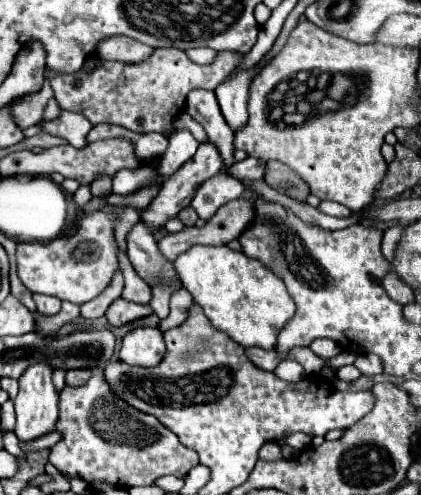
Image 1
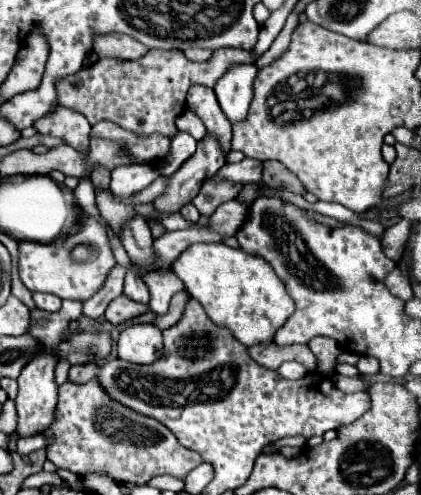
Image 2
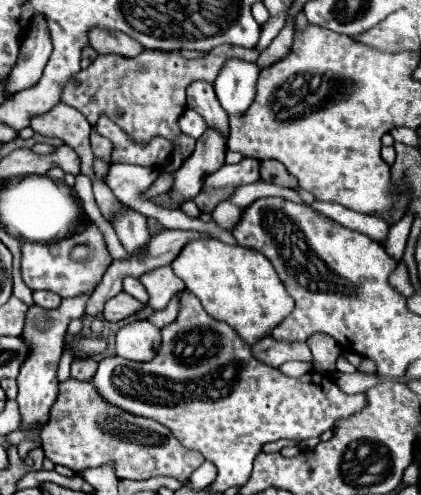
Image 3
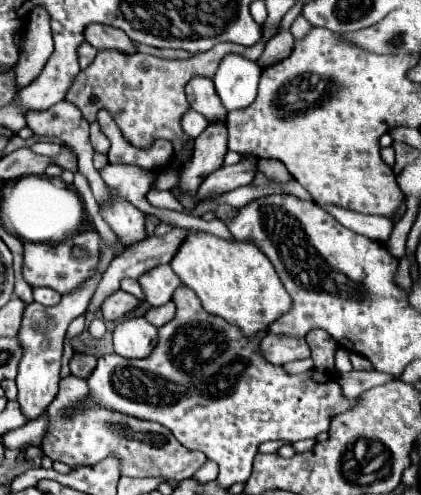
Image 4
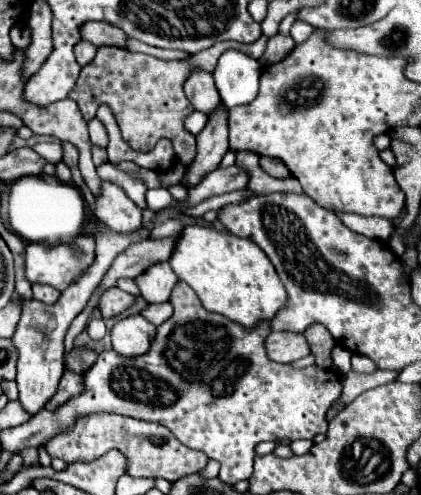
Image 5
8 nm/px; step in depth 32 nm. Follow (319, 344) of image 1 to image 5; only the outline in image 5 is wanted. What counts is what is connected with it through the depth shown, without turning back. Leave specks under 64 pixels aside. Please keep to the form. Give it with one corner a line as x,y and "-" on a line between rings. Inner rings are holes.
312,324
312,328
306,328
304,336
312,348
312,354
316,356
316,364
322,368
332,368
330,350
336,342
332,340
332,334
328,334
328,328
324,328
324,324

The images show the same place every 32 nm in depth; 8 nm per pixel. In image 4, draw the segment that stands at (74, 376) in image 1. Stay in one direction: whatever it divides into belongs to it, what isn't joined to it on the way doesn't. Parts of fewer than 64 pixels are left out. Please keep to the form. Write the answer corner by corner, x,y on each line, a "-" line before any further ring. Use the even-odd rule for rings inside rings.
74,352
74,356
70,358
70,372
74,376
86,378
88,372
92,372
92,368
96,366
96,356
86,354
86,352

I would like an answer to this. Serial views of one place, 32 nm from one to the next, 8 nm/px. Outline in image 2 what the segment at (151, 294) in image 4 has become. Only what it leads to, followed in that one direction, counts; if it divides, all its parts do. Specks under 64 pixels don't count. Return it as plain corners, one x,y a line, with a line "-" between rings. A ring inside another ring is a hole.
158,268
154,272
148,272
148,274
142,276
142,280
144,280
144,284
150,290
150,302
148,302
148,306
156,314
164,314
168,310
170,298
176,292
184,290
182,280
172,270
168,270
168,268

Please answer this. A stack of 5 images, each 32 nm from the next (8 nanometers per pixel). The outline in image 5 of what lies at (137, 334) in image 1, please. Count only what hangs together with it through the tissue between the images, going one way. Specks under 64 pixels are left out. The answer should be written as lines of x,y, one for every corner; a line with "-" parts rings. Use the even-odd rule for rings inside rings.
134,314
124,320
118,320
110,334
112,348
116,352
120,352
122,356
140,356
140,352
148,350
148,344
156,334
156,326
148,322
142,314

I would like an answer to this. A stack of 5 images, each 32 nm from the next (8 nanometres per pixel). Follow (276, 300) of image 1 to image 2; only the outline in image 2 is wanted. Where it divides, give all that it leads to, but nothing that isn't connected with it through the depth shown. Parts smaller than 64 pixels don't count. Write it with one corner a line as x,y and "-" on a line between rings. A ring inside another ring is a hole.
222,242
190,244
172,262
172,272
184,282
186,292
204,306
206,314
216,324
226,324
246,346
272,342
276,328
294,312
294,300
288,296
276,272
272,272
272,266
242,248
230,248

